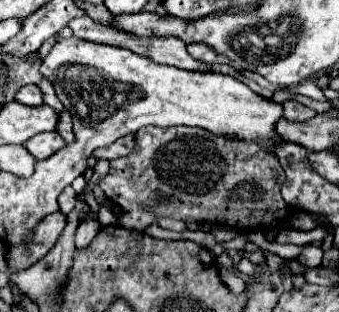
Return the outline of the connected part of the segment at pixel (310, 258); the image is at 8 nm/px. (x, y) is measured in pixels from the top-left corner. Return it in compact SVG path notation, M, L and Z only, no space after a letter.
M306 244L302 246L302 254L298 256L298 262L300 264L306 264L308 268L318 268L320 262L322 262L322 248L314 246L314 244Z

